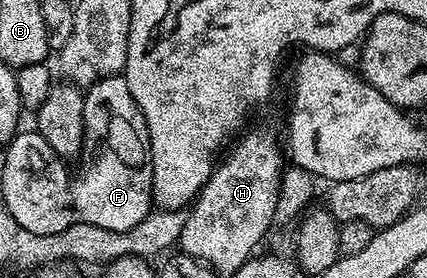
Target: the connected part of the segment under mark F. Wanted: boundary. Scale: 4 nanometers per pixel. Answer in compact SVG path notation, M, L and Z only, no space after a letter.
M122 74L110 75L94 83L92 87L86 88L83 97L83 153L78 163L79 175L77 171L77 177L72 177L72 179L67 182L67 185L63 187L61 193L71 195L71 197L75 199L75 215L79 223L84 223L85 225L101 225L101 229L124 231L125 229L133 229L133 225L141 225L141 221L145 221L145 217L151 214L153 210L153 200L151 197L151 190L153 189L153 169L151 168L149 133L145 125L145 117L141 113L137 101L133 101L133 93L129 93L129 85Z

